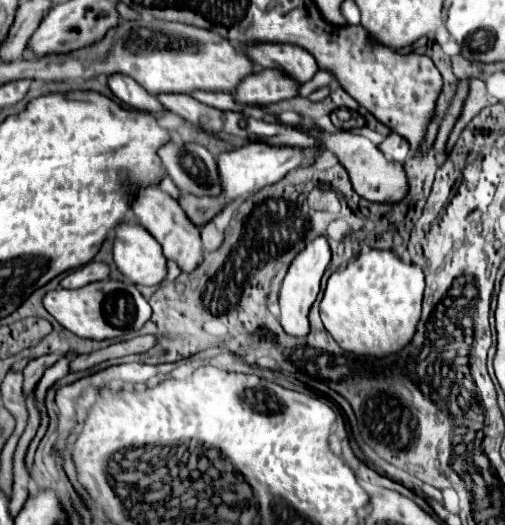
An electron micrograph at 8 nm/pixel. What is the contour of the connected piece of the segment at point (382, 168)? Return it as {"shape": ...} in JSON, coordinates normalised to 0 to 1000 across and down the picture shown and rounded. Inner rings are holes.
{"shape":[[[614,238],[614,257],[626,257],[630,265],[642,269],[646,284],[661,288],[673,303],[673,310],[689,322],[693,330],[693,341],[697,341],[697,352],[701,352],[701,364],[729,379],[729,383],[749,383],[749,387],[764,387],[764,383],[792,383],[800,371],[804,371],[804,330],[796,322],[792,310],[776,310],[768,307],[752,288],[749,280],[729,269],[725,261],[717,257],[705,257],[705,253],[693,253],[693,250],[661,250],[661,253],[650,253],[650,250],[638,250],[630,246],[626,238]]]}

